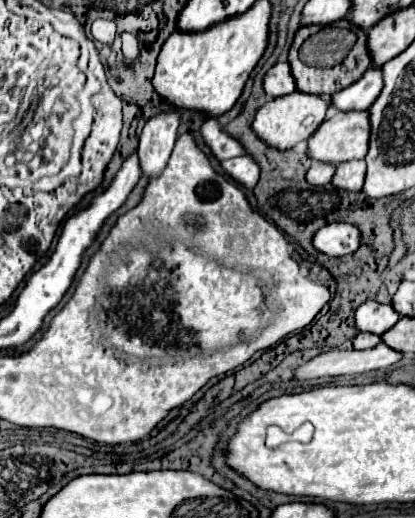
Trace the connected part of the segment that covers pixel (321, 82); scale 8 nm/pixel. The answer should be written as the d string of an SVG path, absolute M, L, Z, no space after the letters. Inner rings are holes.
M338 21L338 25L344 27L344 29L352 29L352 31L358 35L358 39L356 39L352 51L348 53L348 57L346 57L340 65L336 65L336 67L332 67L332 69L308 67L308 65L304 65L304 63L299 60L298 52L302 43L308 39L308 35L316 33L320 27L314 27L314 25L312 25L312 27L300 27L300 29L298 29L298 33L296 33L290 45L290 53L288 53L288 63L290 63L292 75L294 75L294 79L296 79L296 89L298 89L298 91L302 91L302 93L314 93L314 95L322 95L322 97L330 97L330 95L338 93L340 89L344 89L344 87L352 85L354 81L358 81L358 79L364 75L364 71L370 67L370 53L368 53L368 47L366 47L366 33L360 31L356 25L350 25L348 21Z

